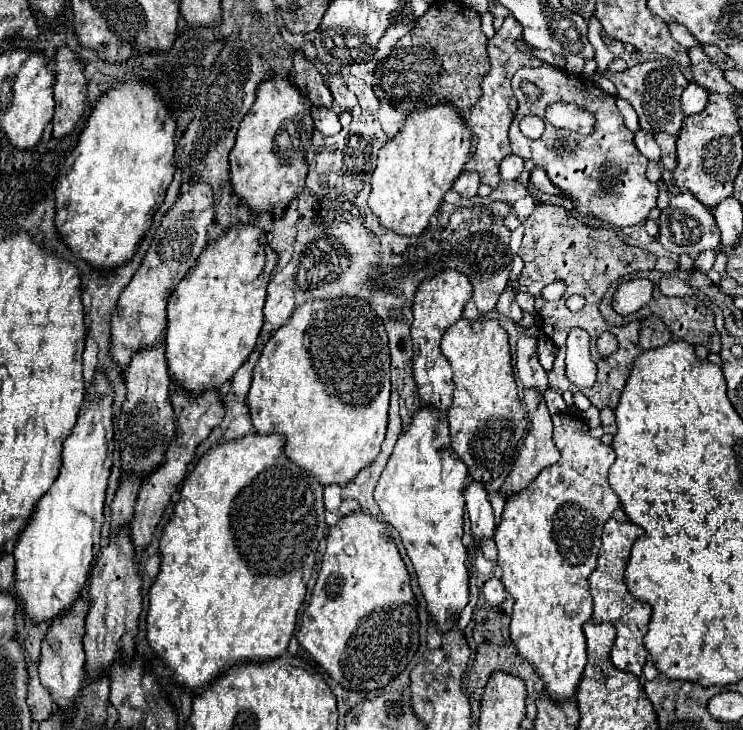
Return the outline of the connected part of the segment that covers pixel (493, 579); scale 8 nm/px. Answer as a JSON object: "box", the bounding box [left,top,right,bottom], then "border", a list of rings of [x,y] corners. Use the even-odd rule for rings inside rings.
{"box":[482,576,506,606],"border":[[[490,576],[482,588],[482,594],[486,598],[486,604],[488,606],[498,606],[504,602],[506,598],[506,590],[504,590],[504,584],[500,582],[498,576]]]}

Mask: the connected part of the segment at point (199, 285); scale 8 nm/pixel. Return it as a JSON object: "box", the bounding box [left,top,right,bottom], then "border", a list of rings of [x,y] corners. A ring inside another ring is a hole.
{"box":[168,226,278,394],"border":[[[230,226],[224,234],[220,234],[204,248],[196,266],[192,266],[190,272],[180,280],[180,284],[174,288],[168,300],[168,370],[176,384],[194,394],[204,392],[204,388],[222,388],[232,378],[232,374],[246,362],[248,354],[256,346],[256,338],[264,322],[262,308],[266,300],[266,286],[278,264],[278,254],[274,252],[272,244],[262,238],[266,238],[266,232],[258,226]]]}

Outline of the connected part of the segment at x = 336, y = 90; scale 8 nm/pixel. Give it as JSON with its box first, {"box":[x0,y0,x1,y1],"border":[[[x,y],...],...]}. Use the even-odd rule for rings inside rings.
{"box":[328,74,358,115],"border":[[[338,74],[330,76],[328,86],[330,86],[330,92],[334,98],[335,107],[333,108],[338,112],[338,115],[342,113],[342,110],[348,110],[348,106],[350,106],[350,110],[353,110],[358,105],[357,97],[348,90],[342,76],[338,76]]]}

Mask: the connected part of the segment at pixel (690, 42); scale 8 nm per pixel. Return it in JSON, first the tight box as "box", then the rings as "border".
{"box":[668,24,698,48],"border":[[[668,24],[668,30],[670,30],[672,38],[674,38],[678,44],[682,44],[684,48],[692,48],[694,44],[698,44],[698,40],[696,40],[684,26],[680,26],[680,24]]]}

